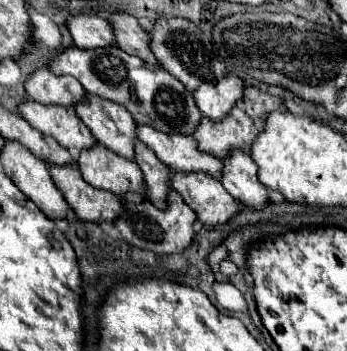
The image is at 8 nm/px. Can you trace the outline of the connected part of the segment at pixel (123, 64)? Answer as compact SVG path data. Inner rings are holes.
M69 46L61 52L57 52L49 62L49 70L53 74L71 74L81 82L81 86L95 96L101 96L105 100L117 102L125 106L135 122L149 124L165 134L193 134L195 126L199 126L199 110L195 102L191 100L191 94L187 94L185 86L167 74L163 68L147 68L145 62L137 56L123 54L117 46L103 46L103 48L75 48Z

